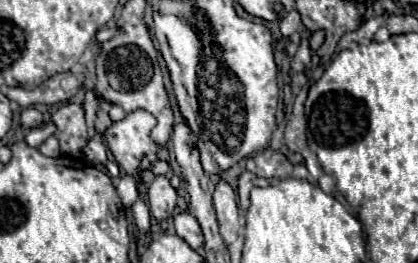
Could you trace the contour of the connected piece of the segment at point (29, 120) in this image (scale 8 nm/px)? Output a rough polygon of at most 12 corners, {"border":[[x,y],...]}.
{"border":[[37,108],[21,112],[21,126],[37,128],[43,124],[43,114]]}

